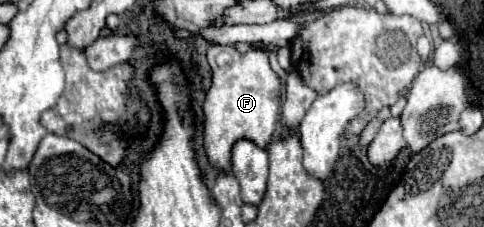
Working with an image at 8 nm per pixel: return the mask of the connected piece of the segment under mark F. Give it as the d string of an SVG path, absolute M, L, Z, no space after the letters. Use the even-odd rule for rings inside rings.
M214 44L206 52L208 64L212 68L212 86L204 102L204 142L208 160L230 170L230 150L236 140L254 140L260 148L270 144L270 134L276 128L280 116L280 96L282 84L278 74L270 66L268 50L252 48L248 52L238 52L234 46Z

